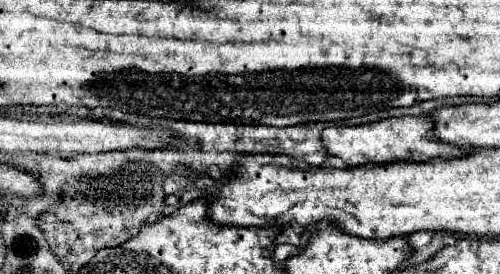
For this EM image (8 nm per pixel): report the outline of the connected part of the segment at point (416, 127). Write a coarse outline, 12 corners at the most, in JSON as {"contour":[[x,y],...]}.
{"contour":[[424,117],[326,127],[322,145],[348,165],[458,157]]}

